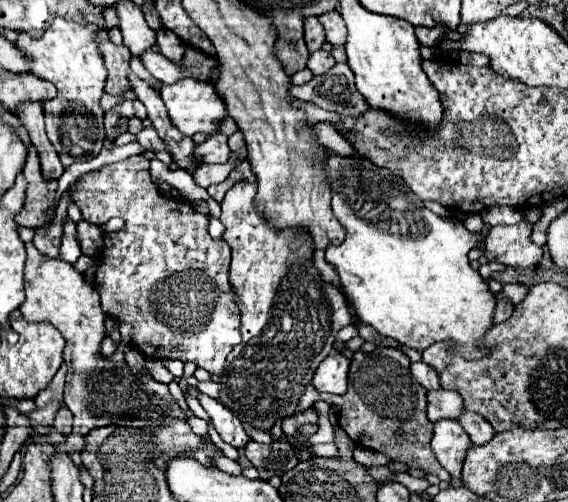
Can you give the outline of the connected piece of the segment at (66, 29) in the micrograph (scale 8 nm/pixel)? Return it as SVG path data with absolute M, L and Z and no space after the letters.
M54 19L40 39L20 33L16 45L28 53L32 73L56 85L58 95L52 103L44 103L46 131L50 143L56 147L64 169L76 161L88 161L102 151L104 141L104 111L100 97L104 93L106 67L96 43L98 27L82 27L66 19Z

